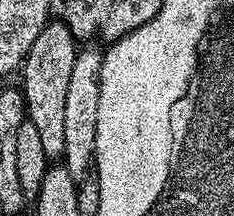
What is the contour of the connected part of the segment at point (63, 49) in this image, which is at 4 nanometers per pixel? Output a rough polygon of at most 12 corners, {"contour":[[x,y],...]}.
{"contour":[[54,18],[22,61],[26,119],[64,157],[64,109],[79,45]]}

